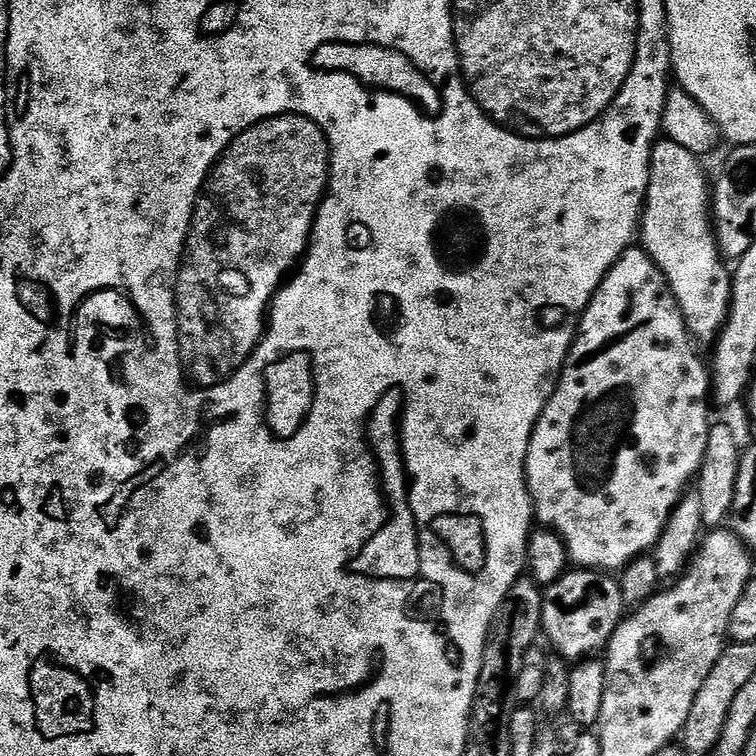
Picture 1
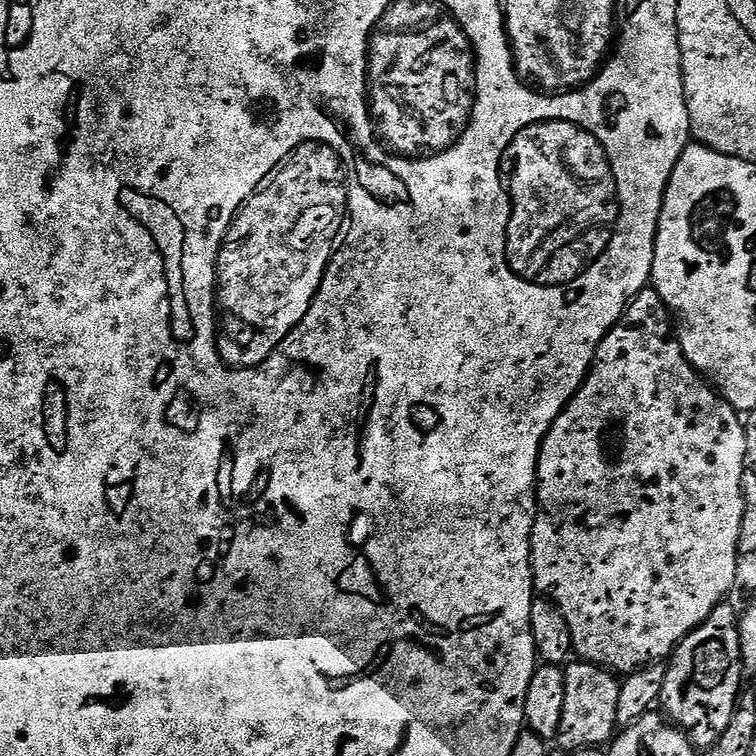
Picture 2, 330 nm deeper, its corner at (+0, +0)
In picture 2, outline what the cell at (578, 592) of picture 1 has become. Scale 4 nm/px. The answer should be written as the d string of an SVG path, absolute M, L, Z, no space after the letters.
M587 662L569 663L564 668L564 681L566 703L562 706L562 722L558 733L561 746L579 750L607 745L618 728L616 719L621 681L609 669Z

